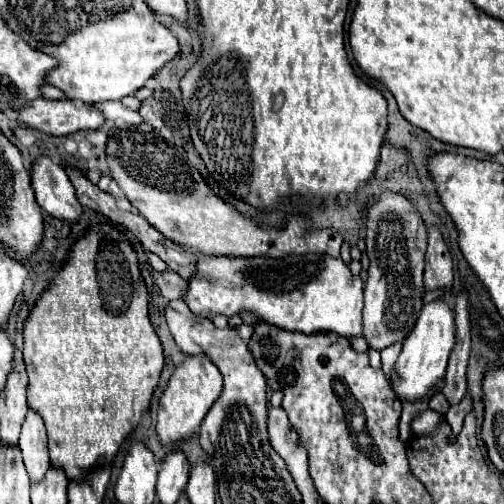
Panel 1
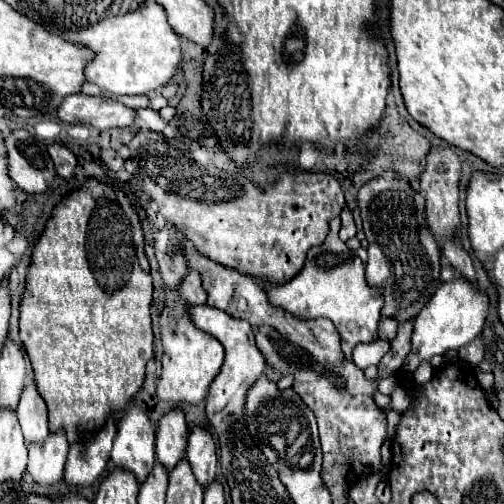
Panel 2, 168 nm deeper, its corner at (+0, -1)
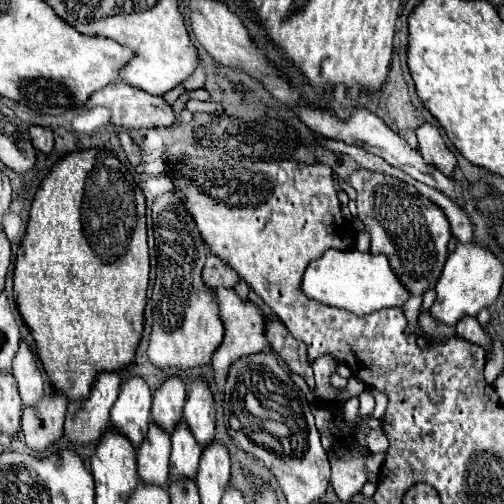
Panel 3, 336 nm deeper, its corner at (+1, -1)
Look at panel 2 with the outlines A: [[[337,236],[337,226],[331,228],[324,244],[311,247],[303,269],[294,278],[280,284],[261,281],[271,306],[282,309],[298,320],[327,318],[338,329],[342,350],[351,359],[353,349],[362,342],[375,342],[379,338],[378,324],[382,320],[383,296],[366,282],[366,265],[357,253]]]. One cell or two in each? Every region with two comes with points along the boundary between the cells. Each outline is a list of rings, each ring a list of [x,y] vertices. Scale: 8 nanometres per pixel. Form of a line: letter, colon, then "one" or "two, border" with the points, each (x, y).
A: one

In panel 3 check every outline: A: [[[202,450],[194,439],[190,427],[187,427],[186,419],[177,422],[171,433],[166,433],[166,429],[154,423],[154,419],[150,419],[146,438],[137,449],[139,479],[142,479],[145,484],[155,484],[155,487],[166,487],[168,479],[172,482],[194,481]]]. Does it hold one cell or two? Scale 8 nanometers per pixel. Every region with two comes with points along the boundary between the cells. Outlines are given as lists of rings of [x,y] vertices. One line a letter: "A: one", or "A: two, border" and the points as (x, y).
A: two, border (171, 433), (168, 460), (169, 478)

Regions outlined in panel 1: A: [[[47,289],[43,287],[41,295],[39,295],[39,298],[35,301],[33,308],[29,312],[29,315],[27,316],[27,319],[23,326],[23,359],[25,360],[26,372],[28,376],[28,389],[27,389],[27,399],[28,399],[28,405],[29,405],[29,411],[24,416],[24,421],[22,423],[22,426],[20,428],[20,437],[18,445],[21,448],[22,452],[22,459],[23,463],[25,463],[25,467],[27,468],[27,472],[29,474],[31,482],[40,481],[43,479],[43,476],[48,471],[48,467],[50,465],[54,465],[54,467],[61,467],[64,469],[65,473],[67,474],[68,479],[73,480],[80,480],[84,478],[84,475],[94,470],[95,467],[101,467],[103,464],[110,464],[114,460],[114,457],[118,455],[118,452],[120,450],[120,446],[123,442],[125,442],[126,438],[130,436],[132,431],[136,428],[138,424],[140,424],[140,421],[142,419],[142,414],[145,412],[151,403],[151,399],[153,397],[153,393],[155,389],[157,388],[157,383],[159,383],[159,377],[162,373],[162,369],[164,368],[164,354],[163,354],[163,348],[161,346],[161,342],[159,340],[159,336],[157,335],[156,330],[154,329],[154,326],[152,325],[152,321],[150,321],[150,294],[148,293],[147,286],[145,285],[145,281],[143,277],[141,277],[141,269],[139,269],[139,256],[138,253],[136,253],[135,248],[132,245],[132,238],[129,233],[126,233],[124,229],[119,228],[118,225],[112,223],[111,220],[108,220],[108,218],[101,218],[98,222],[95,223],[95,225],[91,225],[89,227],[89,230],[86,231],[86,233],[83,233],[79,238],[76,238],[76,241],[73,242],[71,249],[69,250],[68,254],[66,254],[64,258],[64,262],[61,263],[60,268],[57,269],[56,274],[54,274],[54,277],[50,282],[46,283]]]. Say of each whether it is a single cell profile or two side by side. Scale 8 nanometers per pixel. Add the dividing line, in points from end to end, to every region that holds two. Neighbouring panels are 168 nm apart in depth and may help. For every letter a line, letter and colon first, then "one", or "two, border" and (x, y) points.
A: two, border (30, 408), (35, 410), (43, 421), (50, 464)

